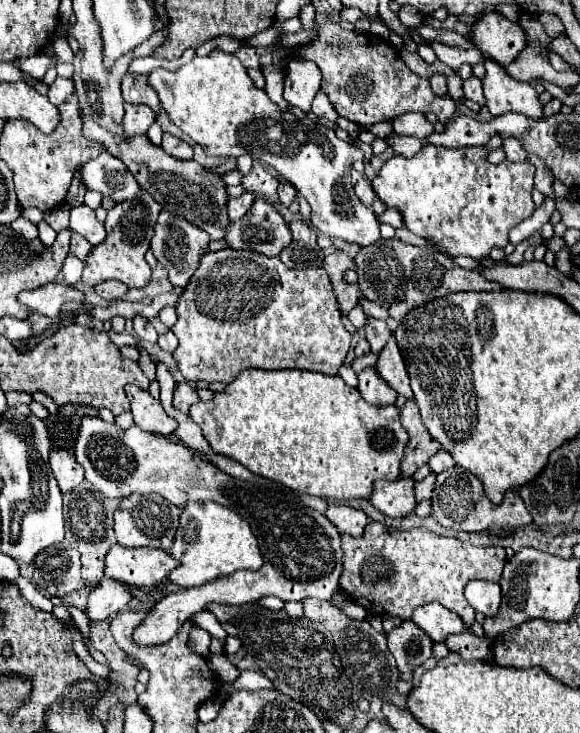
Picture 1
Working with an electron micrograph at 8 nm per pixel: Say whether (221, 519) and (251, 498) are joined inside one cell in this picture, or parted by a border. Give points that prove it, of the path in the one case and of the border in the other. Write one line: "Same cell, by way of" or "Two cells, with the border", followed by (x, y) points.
Two cells, with the border (181, 509), (185, 509), (192, 502), (204, 503), (212, 501), (233, 510), (236, 514), (241, 515), (250, 525), (254, 536), (258, 539), (262, 558)

